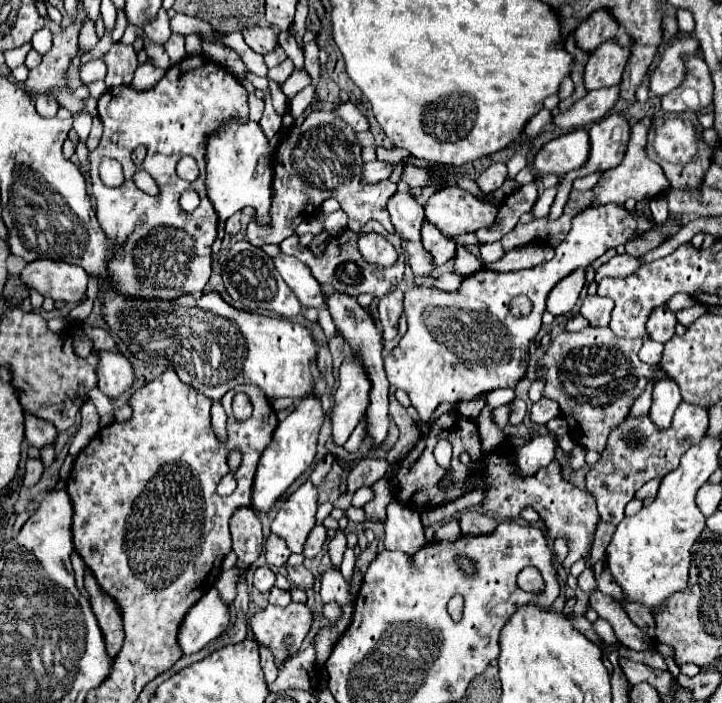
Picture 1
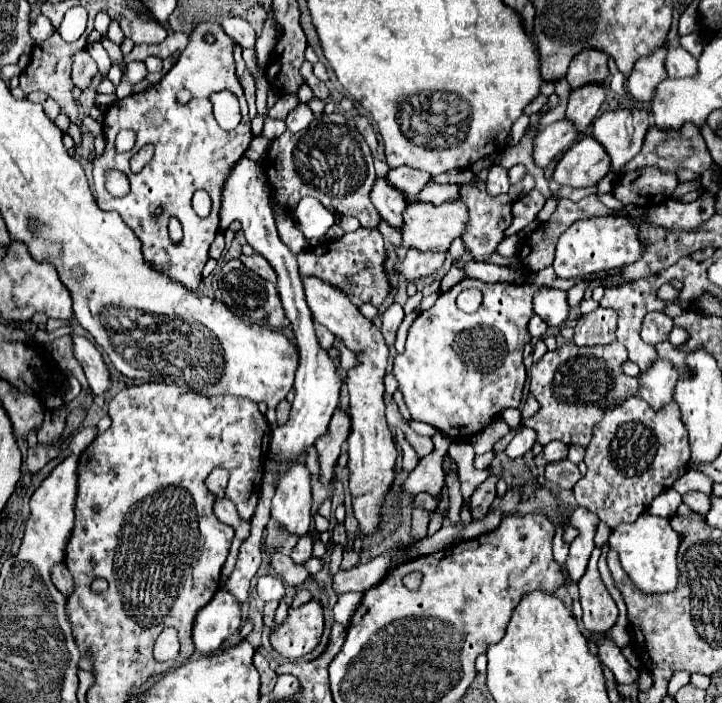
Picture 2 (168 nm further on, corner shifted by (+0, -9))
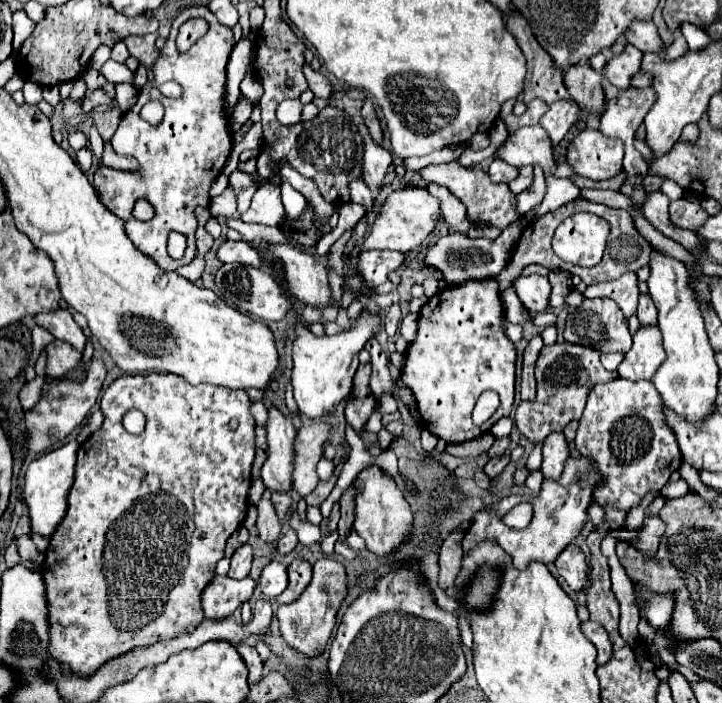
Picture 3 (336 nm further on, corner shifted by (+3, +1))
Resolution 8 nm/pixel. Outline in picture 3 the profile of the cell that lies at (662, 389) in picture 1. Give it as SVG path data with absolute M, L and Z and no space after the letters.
M641 326L641 330L633 336L633 346L625 354L623 364L619 366L619 374L627 380L651 380L655 370L667 358L661 332L657 326Z

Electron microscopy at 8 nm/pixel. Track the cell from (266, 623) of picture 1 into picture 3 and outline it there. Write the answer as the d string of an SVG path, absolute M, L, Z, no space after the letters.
M321 558L313 564L313 580L311 584L303 590L303 594L291 602L291 604L281 604L277 610L277 618L281 624L281 636L283 640L295 648L297 652L305 656L319 656L325 650L325 644L333 632L335 626L335 614L341 606L341 600L347 592L347 582L345 582L345 568L341 562L331 560L331 558Z

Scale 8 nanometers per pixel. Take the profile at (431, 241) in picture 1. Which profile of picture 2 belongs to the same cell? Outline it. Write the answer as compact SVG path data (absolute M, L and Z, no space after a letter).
M408 250L402 258L396 260L394 270L400 272L408 282L414 282L422 276L434 274L444 264L444 254L422 254L420 250Z

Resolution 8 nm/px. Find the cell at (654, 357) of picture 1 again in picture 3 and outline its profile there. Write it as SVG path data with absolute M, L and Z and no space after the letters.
M607 352L607 354L601 354L601 362L607 370L617 370L619 364L623 362L623 354L617 354L617 352Z

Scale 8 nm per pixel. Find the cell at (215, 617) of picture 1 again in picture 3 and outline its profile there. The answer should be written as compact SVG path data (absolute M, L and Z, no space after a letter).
M215 576L211 584L203 590L203 612L209 620L229 618L243 602L253 594L255 582L251 578L233 580L225 576Z

